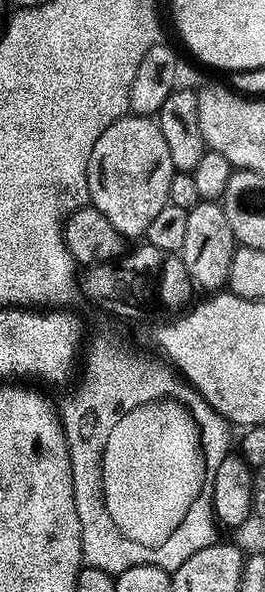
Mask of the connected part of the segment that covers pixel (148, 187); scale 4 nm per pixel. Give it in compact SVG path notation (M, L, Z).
M130 113L103 130L87 155L86 198L107 220L108 228L123 235L146 236L149 221L165 205L172 175L176 174L169 147L154 118Z

